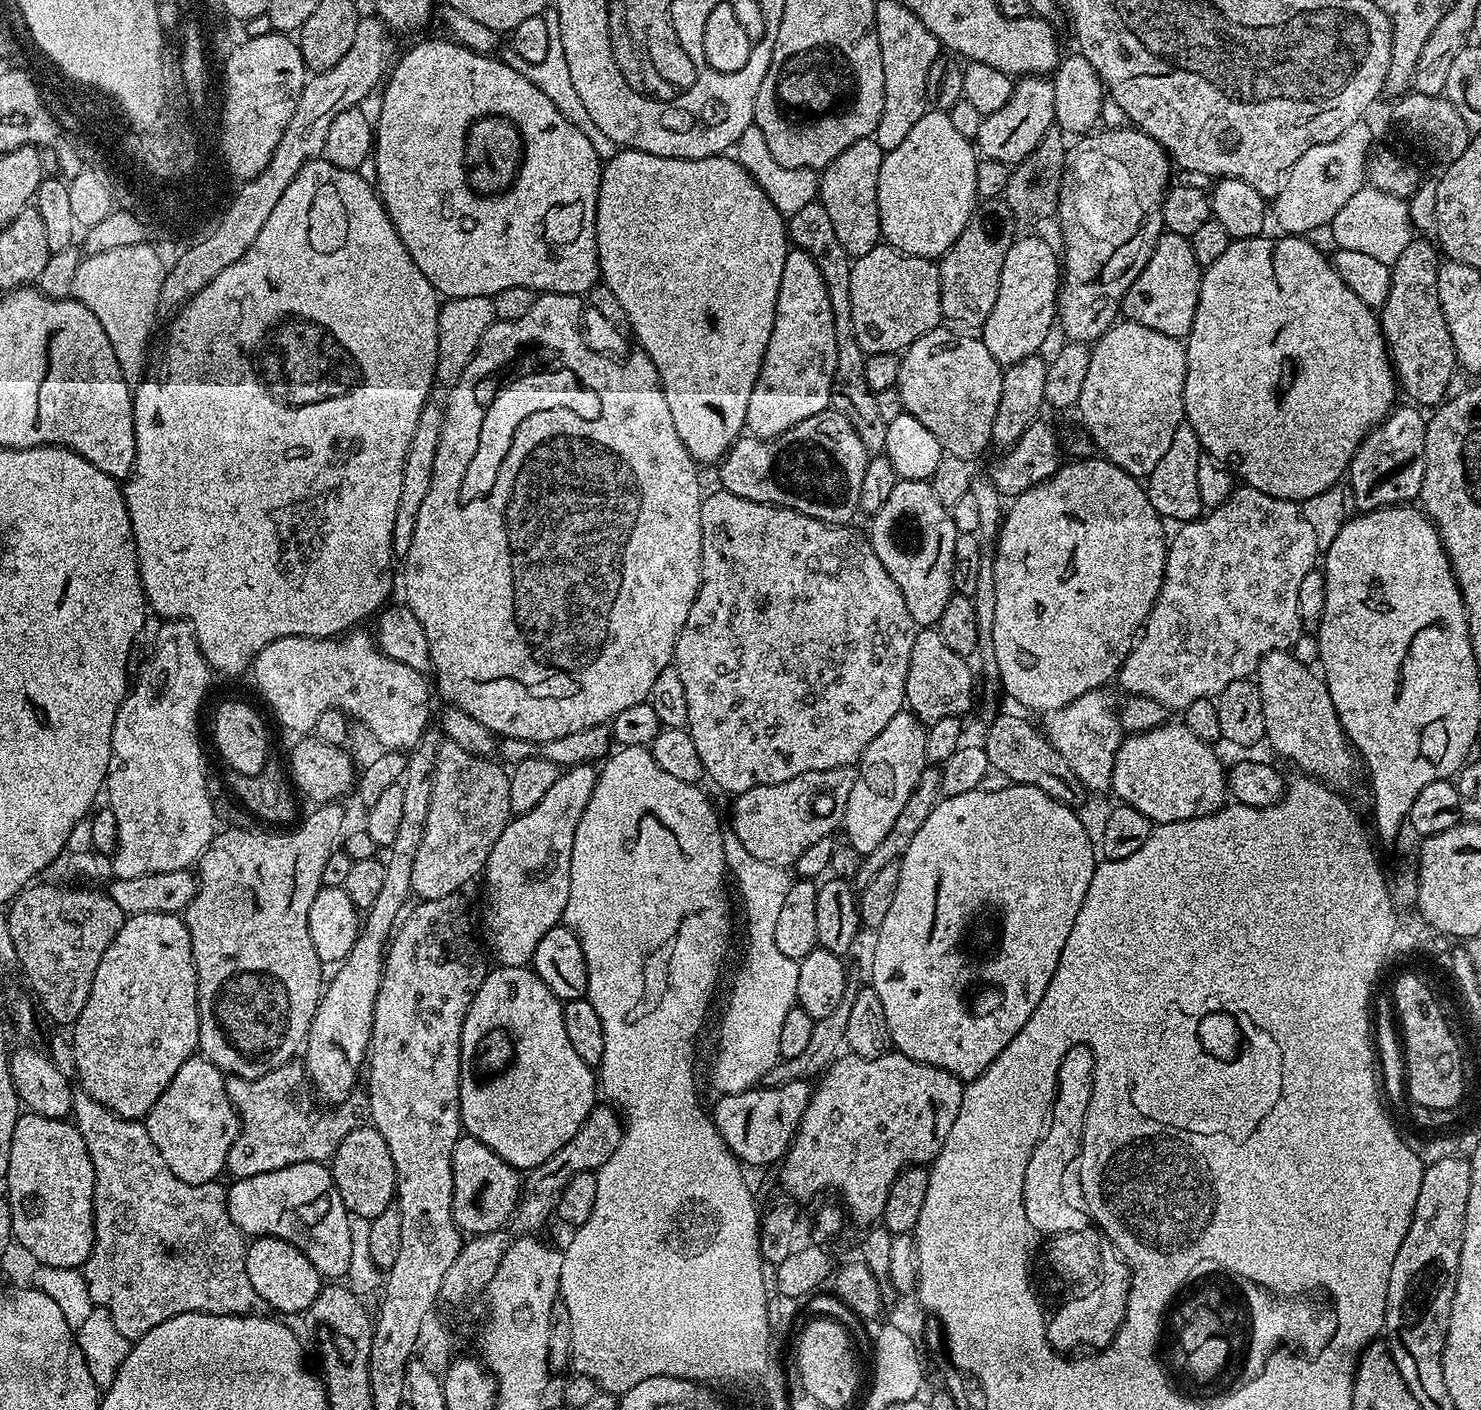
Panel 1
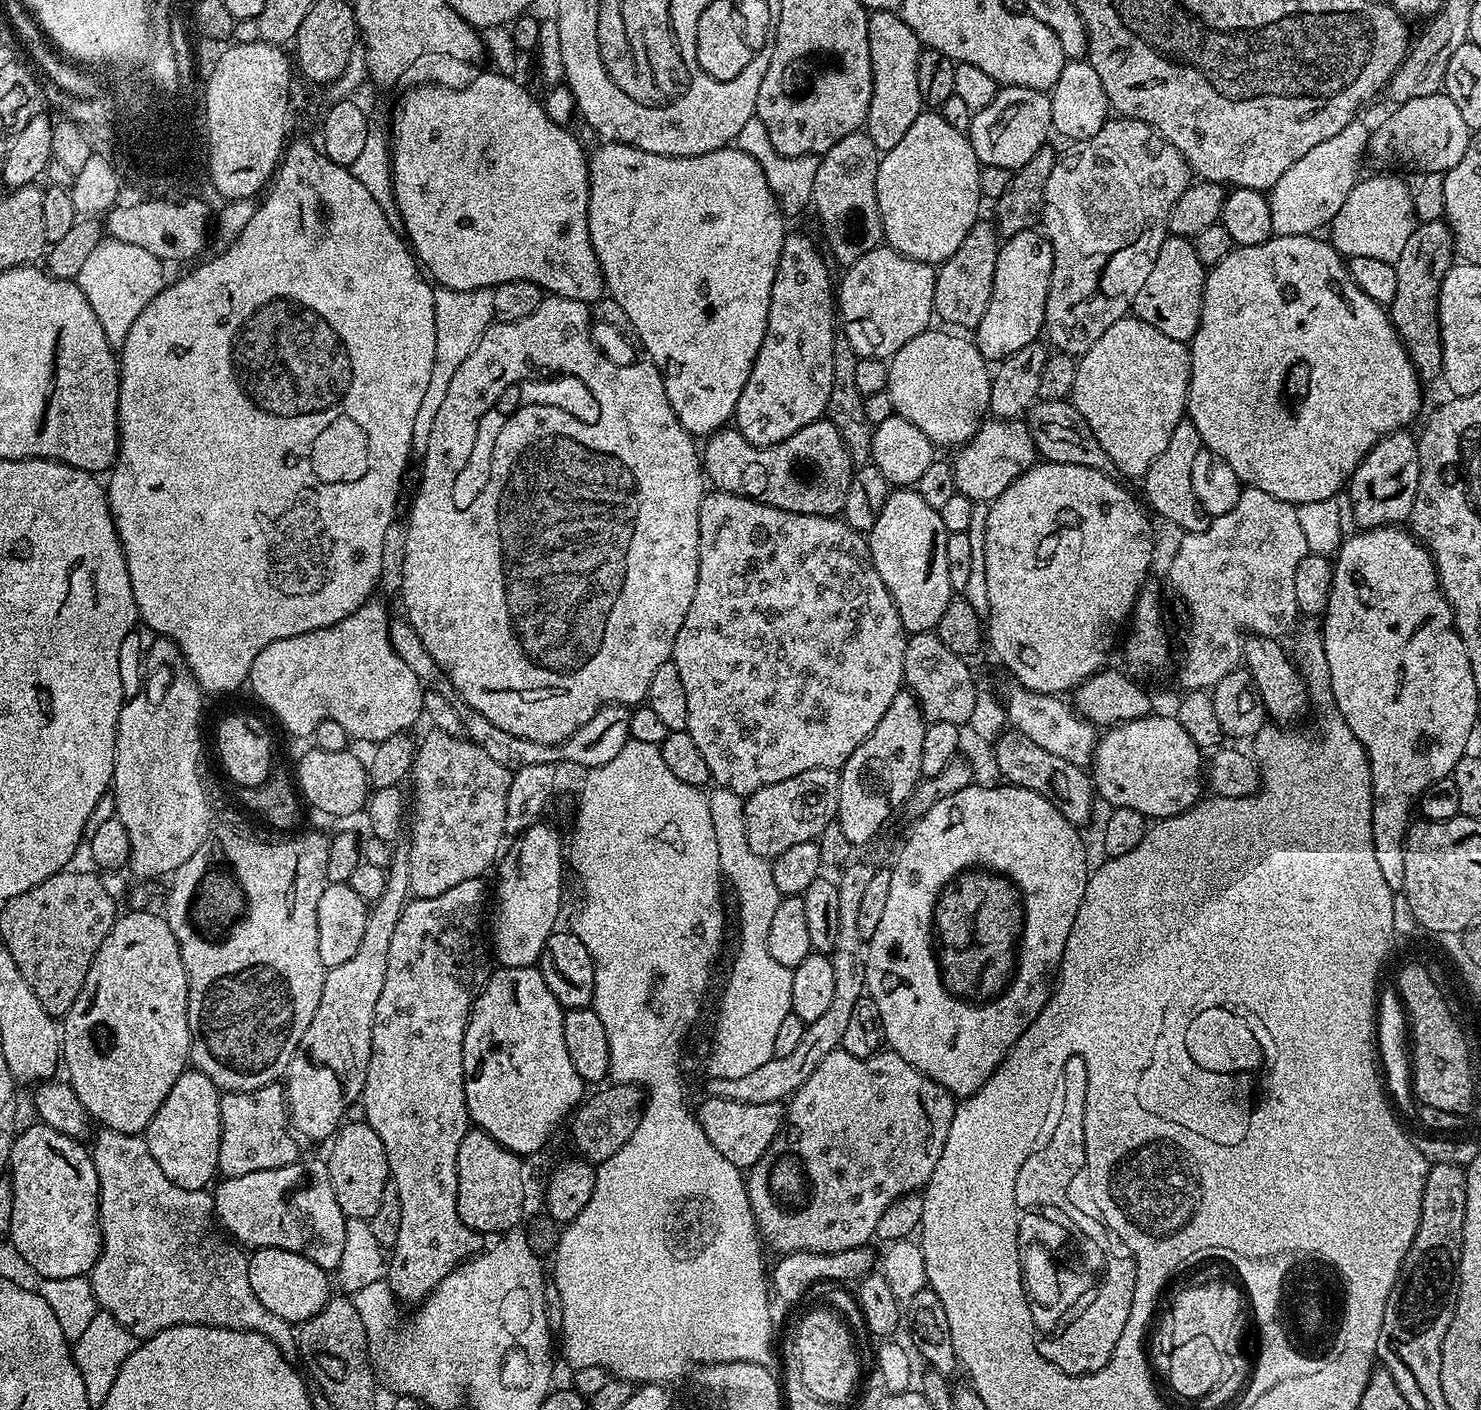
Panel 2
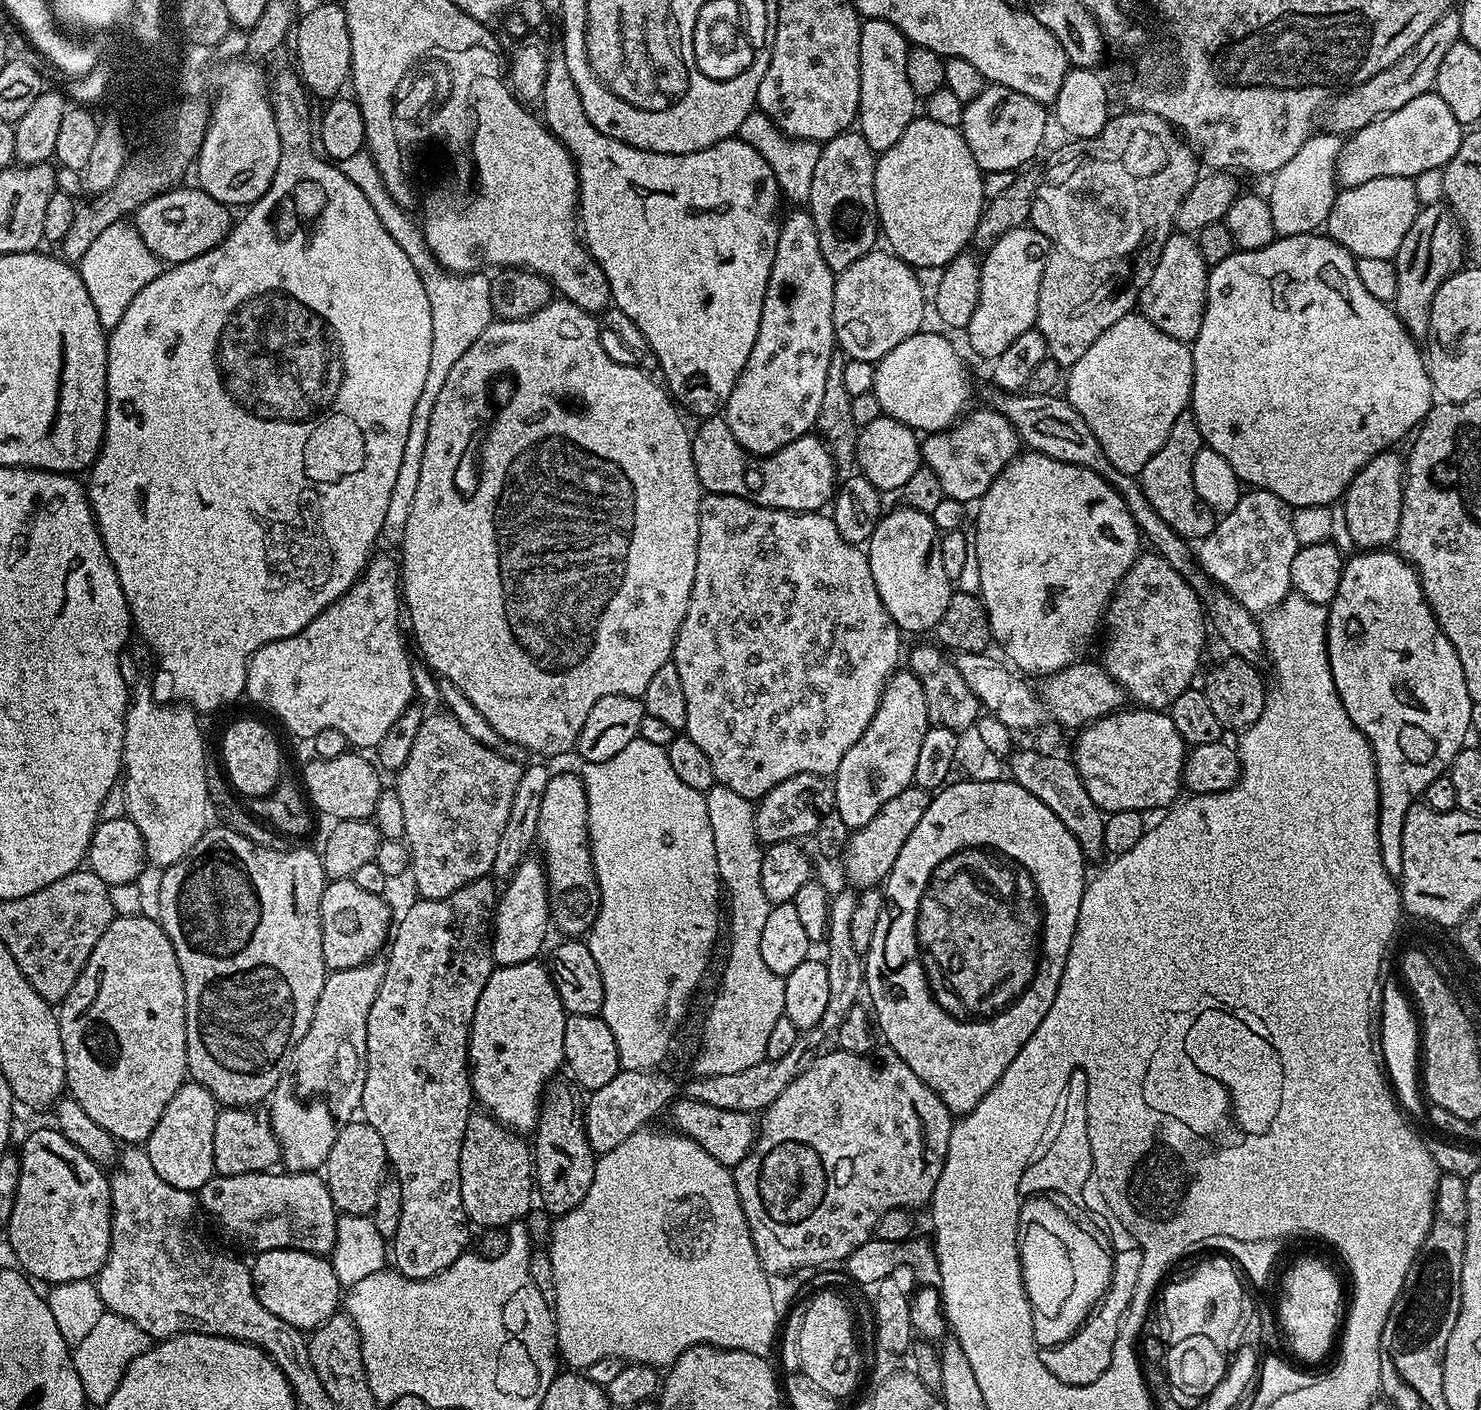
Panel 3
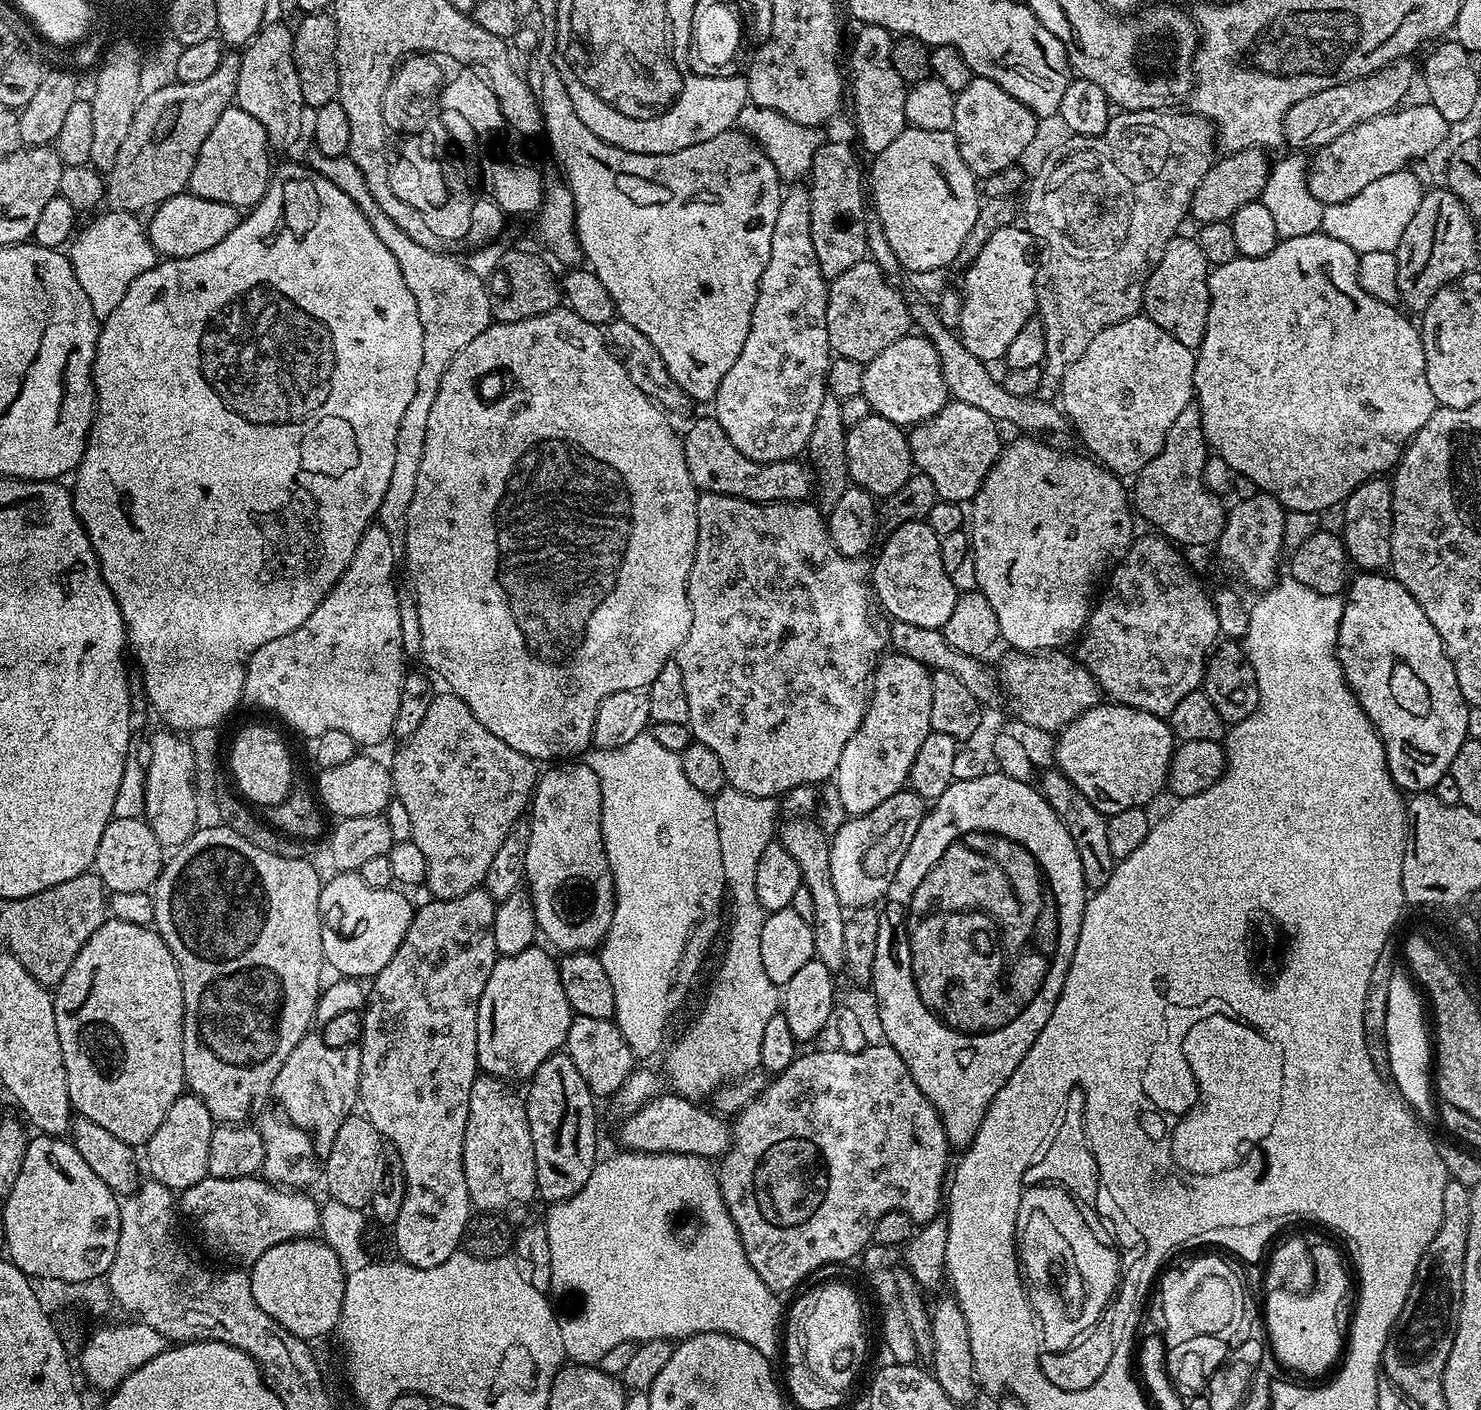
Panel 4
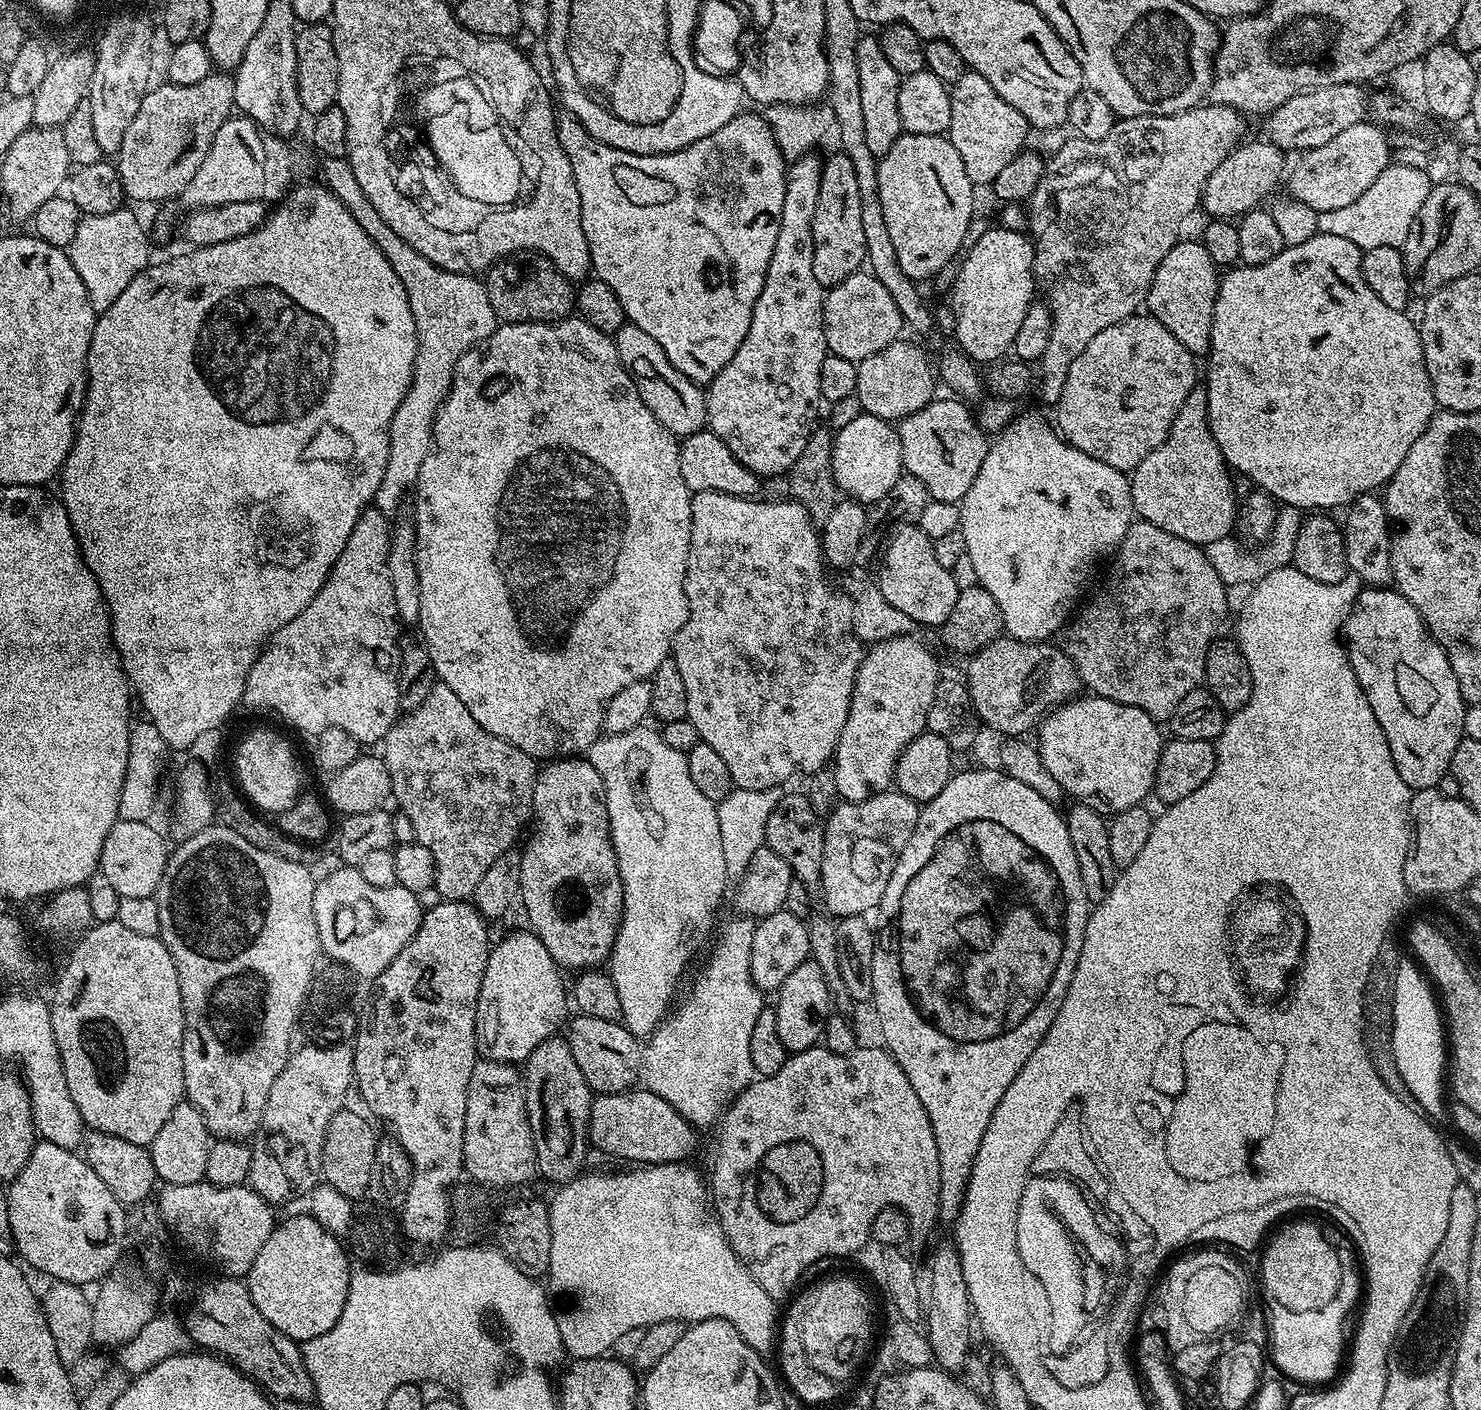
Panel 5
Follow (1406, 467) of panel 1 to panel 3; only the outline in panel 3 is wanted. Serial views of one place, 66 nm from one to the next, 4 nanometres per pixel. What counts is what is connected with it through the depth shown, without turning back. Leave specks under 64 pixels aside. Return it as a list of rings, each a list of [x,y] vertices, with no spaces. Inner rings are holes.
[[[1389,450],[1378,454],[1350,482],[1344,491],[1344,528],[1360,550],[1384,550],[1395,541],[1404,497],[1406,460],[1399,451]]]

